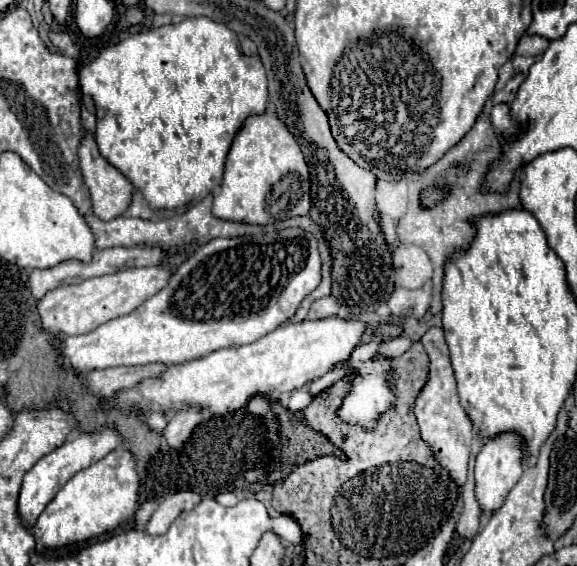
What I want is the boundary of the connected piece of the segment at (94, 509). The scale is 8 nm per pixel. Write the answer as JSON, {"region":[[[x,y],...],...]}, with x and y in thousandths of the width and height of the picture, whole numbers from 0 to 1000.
{"region":[[[211,784],[149,830],[139,830],[107,859],[55,933],[62,958],[80,968],[101,968],[198,936],[208,922],[222,919],[236,905],[239,852],[236,806],[229,806],[229,799],[222,799],[222,792]]]}

